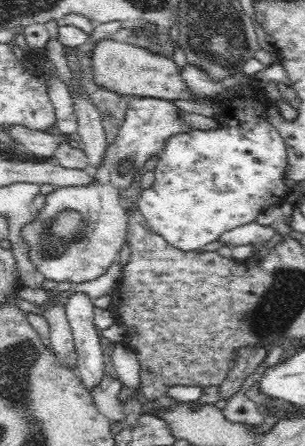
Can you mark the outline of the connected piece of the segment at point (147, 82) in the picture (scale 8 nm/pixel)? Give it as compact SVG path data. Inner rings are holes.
M111 36L96 39L91 44L87 63L90 64L94 84L127 97L150 96L176 100L190 99L194 94L194 89L184 82L180 68L170 58L150 53L129 42L118 42Z

